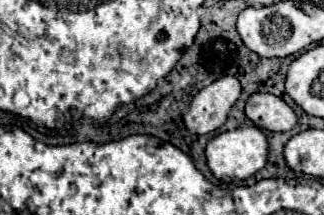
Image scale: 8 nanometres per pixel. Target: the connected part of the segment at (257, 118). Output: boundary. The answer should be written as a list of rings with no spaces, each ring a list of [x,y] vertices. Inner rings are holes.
[[[253,93],[245,103],[245,115],[267,131],[291,131],[297,123],[291,107],[271,93]]]

